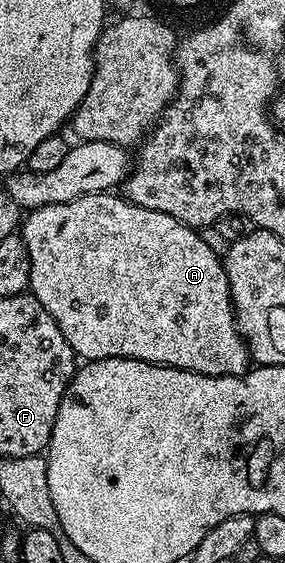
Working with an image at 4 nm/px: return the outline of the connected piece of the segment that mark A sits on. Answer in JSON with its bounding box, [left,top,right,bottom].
[22,193,250,374]

